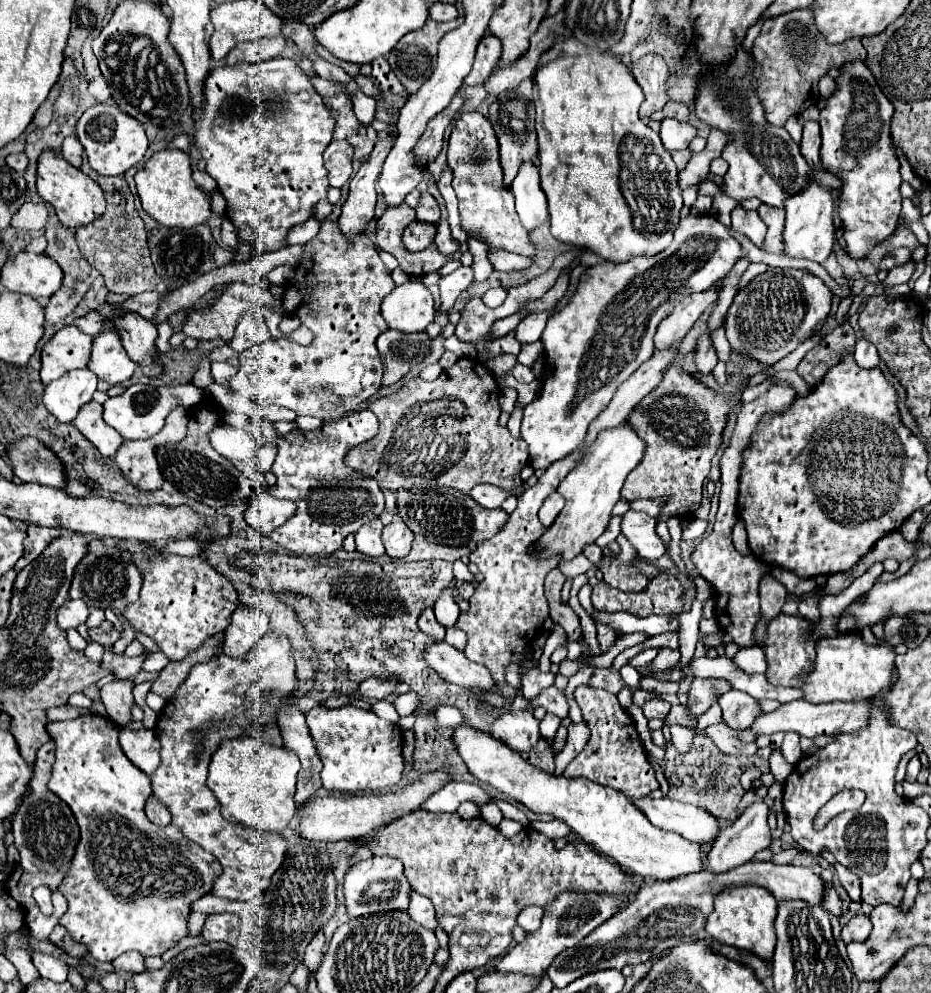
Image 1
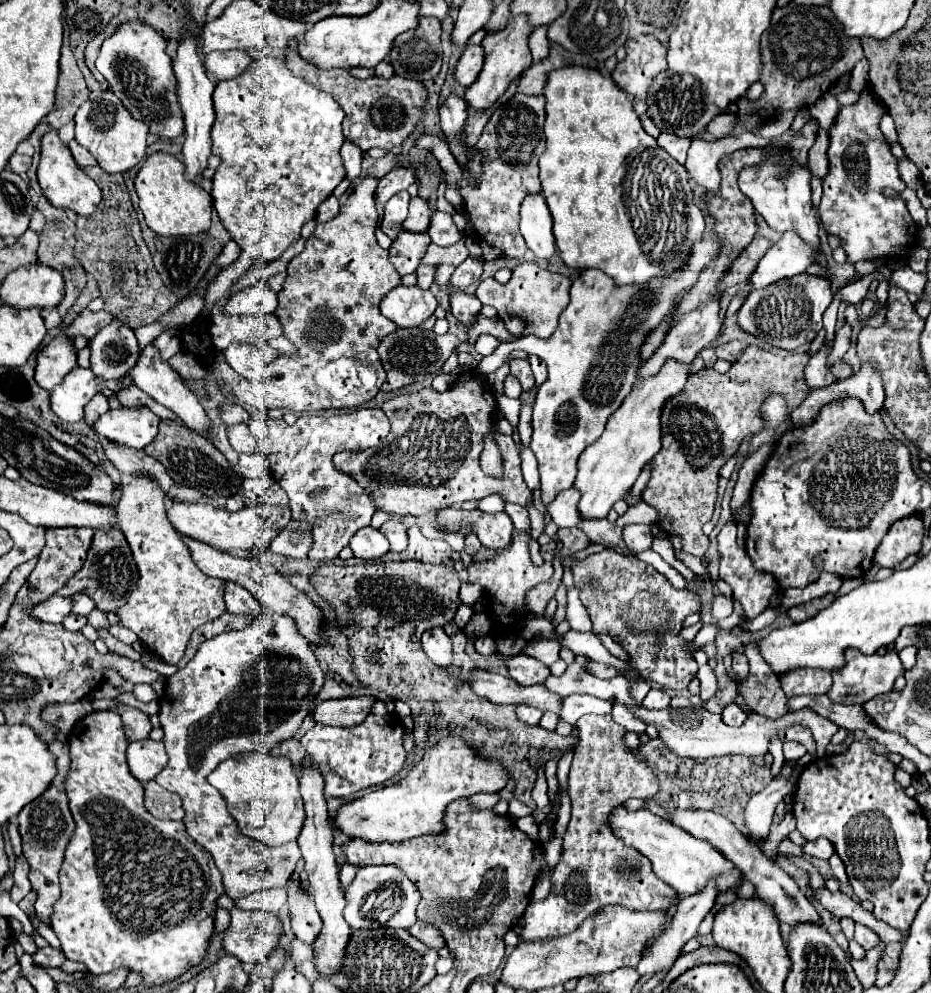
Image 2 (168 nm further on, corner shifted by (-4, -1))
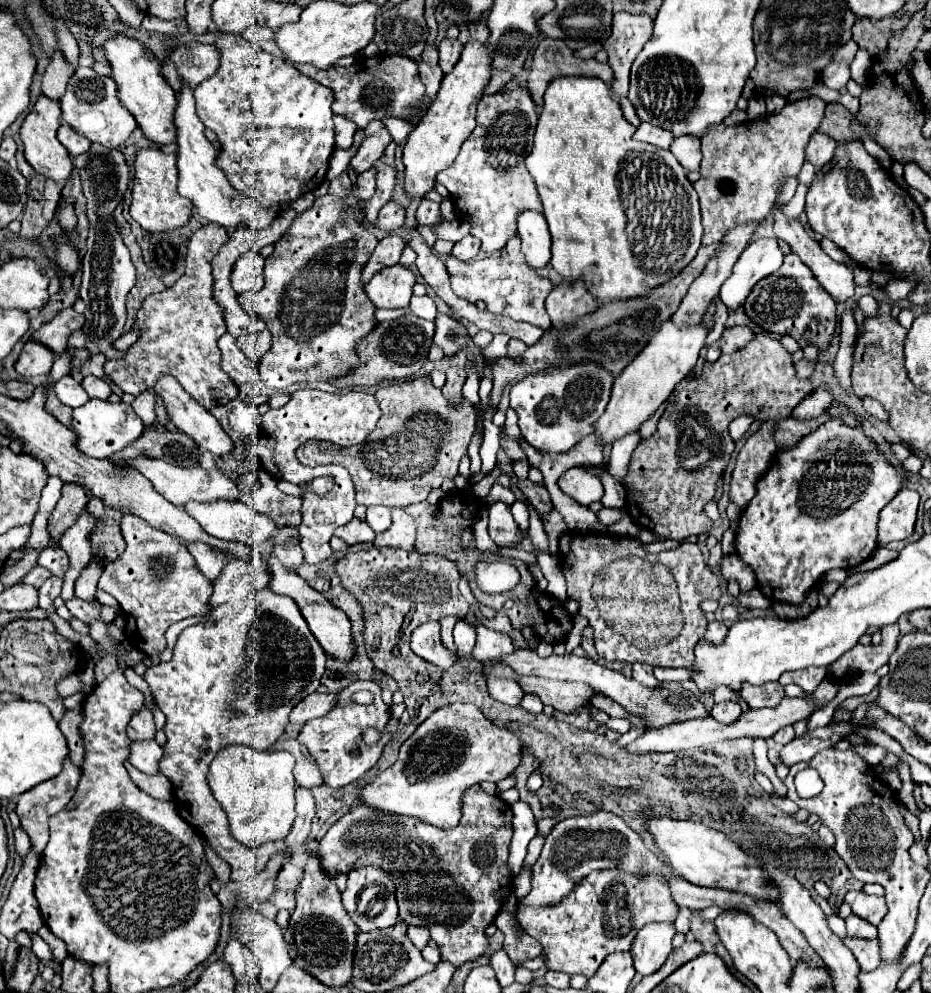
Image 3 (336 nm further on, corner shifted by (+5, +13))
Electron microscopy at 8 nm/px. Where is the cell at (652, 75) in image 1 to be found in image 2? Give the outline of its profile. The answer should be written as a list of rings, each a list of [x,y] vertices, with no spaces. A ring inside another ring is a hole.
[[[650,34],[628,38],[624,48],[626,58],[614,68],[612,80],[618,88],[634,96],[636,114],[644,114],[648,110],[648,86],[660,70],[666,70],[666,48]]]

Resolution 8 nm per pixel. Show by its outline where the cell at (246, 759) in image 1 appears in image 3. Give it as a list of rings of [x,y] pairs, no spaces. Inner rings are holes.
[[[225,746],[211,762],[207,782],[215,800],[229,818],[229,830],[235,840],[249,848],[273,840],[283,840],[295,820],[295,758],[289,752],[259,752],[251,746]]]

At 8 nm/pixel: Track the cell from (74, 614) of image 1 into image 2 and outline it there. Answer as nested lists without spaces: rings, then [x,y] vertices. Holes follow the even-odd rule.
[[[50,596],[46,598],[46,602],[40,602],[38,606],[30,608],[30,616],[38,618],[42,622],[62,622],[64,616],[70,614],[72,602],[70,598],[62,598],[62,596]]]

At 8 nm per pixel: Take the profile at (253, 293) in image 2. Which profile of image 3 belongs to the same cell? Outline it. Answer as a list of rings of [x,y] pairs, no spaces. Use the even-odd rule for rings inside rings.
[[[247,252],[241,260],[235,262],[231,274],[231,286],[237,294],[259,292],[263,288],[263,266],[265,258],[259,252]]]

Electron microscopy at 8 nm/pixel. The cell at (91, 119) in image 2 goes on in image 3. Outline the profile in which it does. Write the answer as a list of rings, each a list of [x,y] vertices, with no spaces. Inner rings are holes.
[[[77,68],[67,86],[67,92],[61,96],[61,112],[63,120],[77,134],[105,148],[119,148],[137,128],[137,122],[131,112],[125,110],[117,100],[115,82],[109,76],[99,76],[93,68]]]

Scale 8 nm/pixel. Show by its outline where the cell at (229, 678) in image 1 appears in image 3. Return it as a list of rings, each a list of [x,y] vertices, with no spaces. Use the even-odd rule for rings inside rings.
[[[265,587],[238,604],[238,612],[231,614],[229,618],[239,618],[241,622],[205,622],[185,628],[177,640],[173,660],[147,668],[143,676],[151,688],[155,704],[167,716],[167,742],[163,746],[159,772],[165,774],[173,784],[173,802],[177,804],[179,816],[209,842],[209,846],[221,860],[231,866],[231,880],[245,880],[259,874],[271,860],[271,856],[279,852],[279,848],[277,842],[267,842],[253,850],[229,836],[227,816],[225,812],[221,812],[221,804],[213,800],[207,784],[209,764],[213,762],[215,754],[229,744],[249,744],[255,750],[267,750],[285,732],[291,710],[305,696],[317,690],[325,672],[325,652],[311,634],[297,604],[289,596],[273,594]],[[254,596],[257,596],[257,602],[252,602],[251,598]]]

